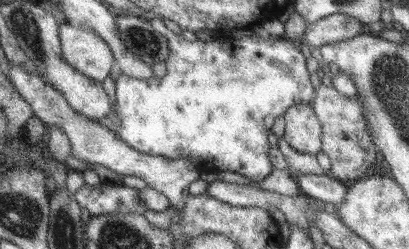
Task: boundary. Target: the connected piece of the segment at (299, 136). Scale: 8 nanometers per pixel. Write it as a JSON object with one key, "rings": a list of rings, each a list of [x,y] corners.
{"rings":[[[294,105],[284,113],[284,141],[296,151],[304,155],[318,155],[320,151],[320,123],[312,107]]]}

